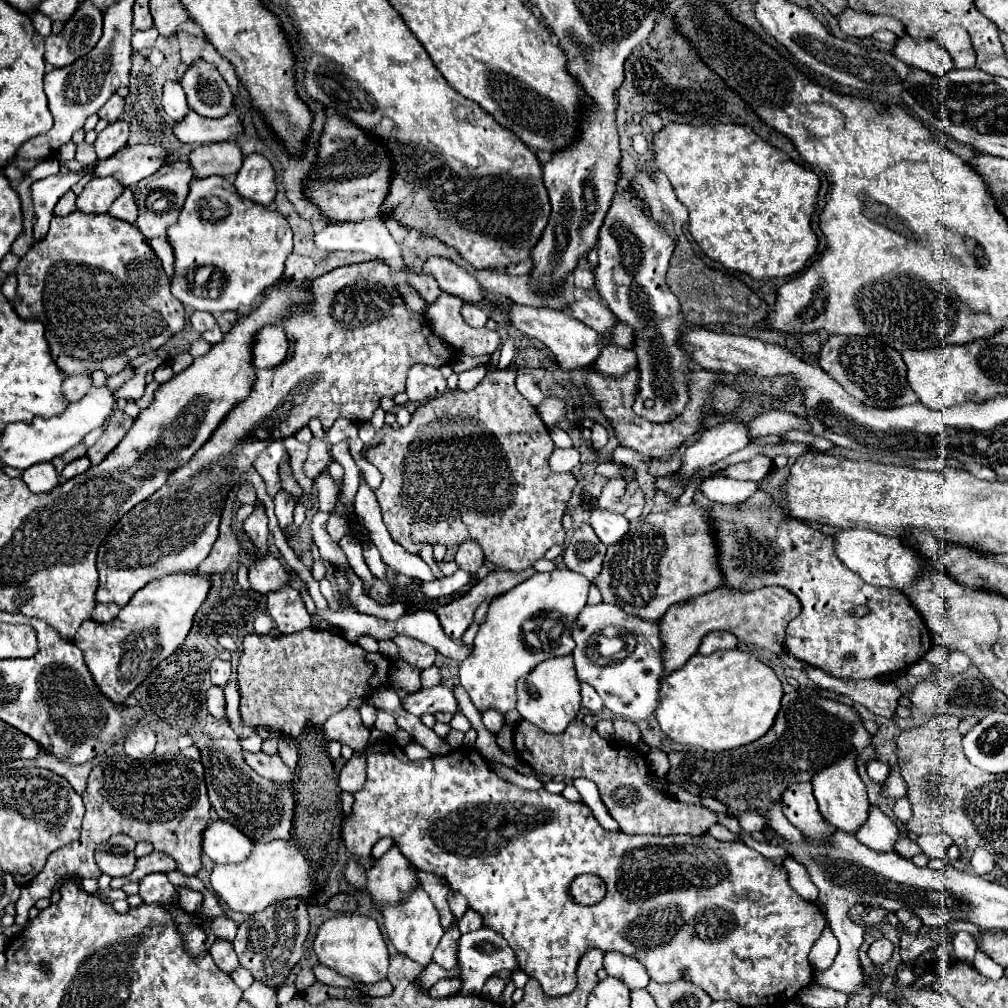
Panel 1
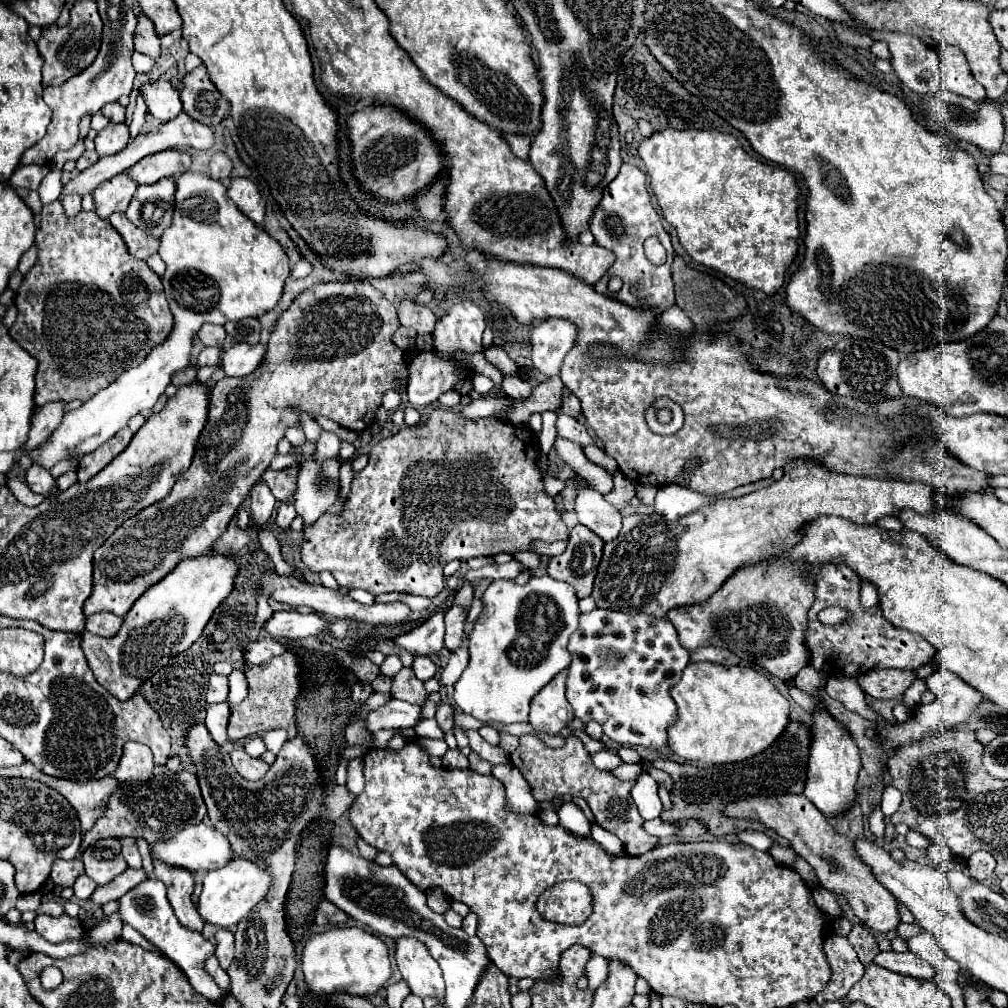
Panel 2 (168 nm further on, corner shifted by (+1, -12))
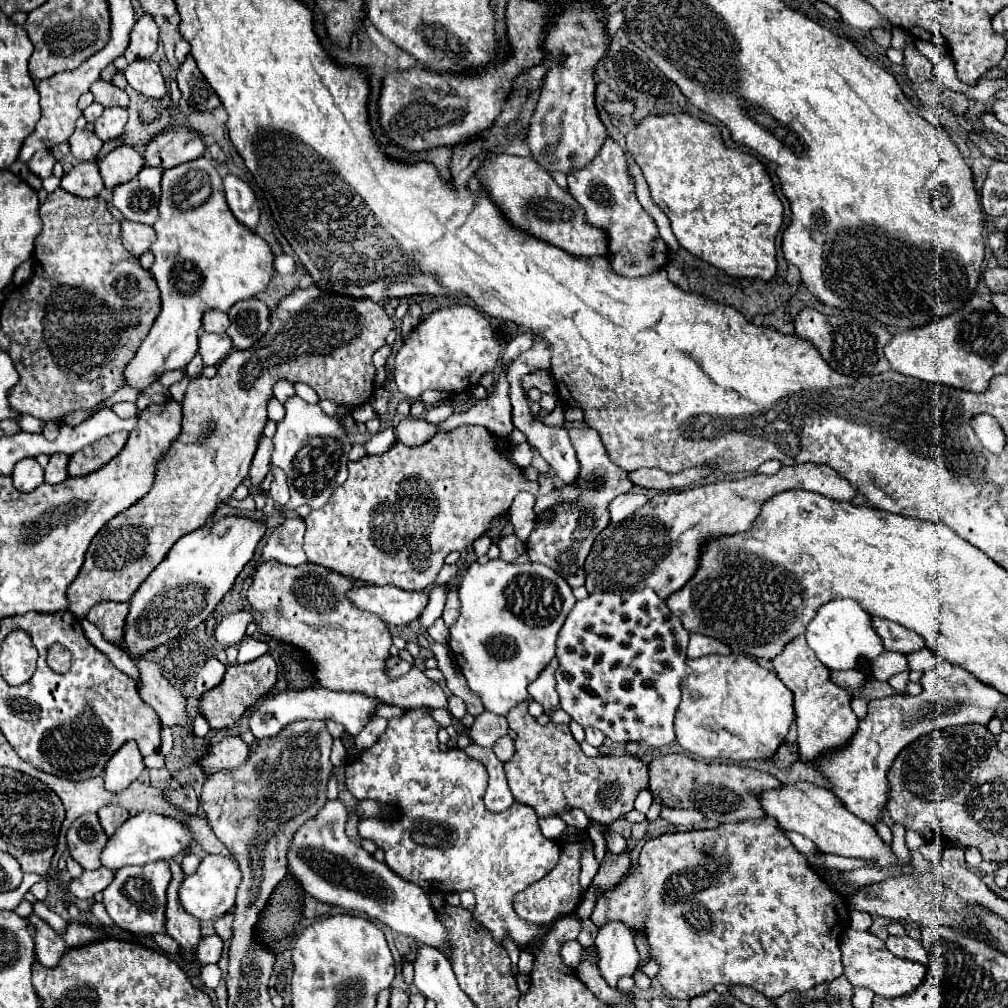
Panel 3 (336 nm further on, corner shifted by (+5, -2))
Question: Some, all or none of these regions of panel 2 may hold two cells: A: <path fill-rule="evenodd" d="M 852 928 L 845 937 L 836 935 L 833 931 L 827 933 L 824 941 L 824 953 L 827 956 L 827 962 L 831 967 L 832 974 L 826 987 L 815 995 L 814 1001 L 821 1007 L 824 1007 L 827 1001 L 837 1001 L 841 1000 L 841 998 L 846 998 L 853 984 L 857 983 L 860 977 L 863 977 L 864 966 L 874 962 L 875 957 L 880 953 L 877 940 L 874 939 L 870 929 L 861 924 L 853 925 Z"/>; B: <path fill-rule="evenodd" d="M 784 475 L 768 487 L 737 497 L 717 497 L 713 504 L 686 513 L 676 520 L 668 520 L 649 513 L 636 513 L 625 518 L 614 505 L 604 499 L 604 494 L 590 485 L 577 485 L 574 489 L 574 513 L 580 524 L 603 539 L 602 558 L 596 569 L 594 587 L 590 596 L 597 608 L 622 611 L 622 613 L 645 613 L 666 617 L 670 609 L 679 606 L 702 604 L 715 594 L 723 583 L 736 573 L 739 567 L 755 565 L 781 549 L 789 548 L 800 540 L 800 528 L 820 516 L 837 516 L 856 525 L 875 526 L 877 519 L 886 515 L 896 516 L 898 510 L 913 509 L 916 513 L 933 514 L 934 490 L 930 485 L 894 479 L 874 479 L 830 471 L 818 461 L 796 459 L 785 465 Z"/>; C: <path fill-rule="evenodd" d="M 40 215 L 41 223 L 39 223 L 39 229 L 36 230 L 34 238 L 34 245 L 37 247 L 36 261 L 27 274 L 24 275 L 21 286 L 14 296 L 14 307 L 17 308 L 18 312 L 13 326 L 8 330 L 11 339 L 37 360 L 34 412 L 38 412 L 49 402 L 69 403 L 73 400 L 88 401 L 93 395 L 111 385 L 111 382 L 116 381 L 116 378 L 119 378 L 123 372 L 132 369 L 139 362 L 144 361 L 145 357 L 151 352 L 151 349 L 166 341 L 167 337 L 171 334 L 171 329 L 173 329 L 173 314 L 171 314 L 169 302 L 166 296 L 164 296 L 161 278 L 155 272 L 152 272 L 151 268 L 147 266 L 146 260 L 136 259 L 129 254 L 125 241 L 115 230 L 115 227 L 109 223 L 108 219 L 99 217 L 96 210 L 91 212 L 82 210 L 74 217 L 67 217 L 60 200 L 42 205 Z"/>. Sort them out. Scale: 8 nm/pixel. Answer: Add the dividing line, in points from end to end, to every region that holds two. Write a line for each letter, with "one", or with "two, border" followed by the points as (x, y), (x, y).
A: two, border (847, 936), (846, 939), (852, 946), (858, 959), (864, 965)
B: two, border (623, 517), (618, 534), (613, 539), (604, 542)
C: one

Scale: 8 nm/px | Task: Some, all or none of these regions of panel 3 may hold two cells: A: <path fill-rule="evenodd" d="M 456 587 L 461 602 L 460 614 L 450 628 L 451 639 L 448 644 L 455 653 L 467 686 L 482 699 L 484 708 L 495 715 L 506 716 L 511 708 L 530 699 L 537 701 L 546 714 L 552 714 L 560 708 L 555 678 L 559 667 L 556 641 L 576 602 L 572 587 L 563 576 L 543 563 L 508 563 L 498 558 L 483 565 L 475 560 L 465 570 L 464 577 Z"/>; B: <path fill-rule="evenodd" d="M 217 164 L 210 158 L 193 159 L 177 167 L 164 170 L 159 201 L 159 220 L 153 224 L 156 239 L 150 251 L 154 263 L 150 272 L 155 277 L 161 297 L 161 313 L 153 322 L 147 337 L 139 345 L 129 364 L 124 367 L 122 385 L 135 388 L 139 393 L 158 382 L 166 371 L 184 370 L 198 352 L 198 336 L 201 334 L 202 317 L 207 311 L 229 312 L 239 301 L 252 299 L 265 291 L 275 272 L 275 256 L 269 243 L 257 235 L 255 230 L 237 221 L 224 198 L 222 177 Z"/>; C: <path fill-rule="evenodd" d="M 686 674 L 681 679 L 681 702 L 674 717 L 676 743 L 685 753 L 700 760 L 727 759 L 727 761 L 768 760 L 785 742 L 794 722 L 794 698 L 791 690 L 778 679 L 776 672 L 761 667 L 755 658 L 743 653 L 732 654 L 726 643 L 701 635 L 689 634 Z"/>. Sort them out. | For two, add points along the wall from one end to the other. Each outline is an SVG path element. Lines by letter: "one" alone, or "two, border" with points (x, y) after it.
A: two, border (555, 658), (527, 686), (527, 694), (531, 698)
B: one
C: two, border (731, 654), (712, 653), (688, 658)

